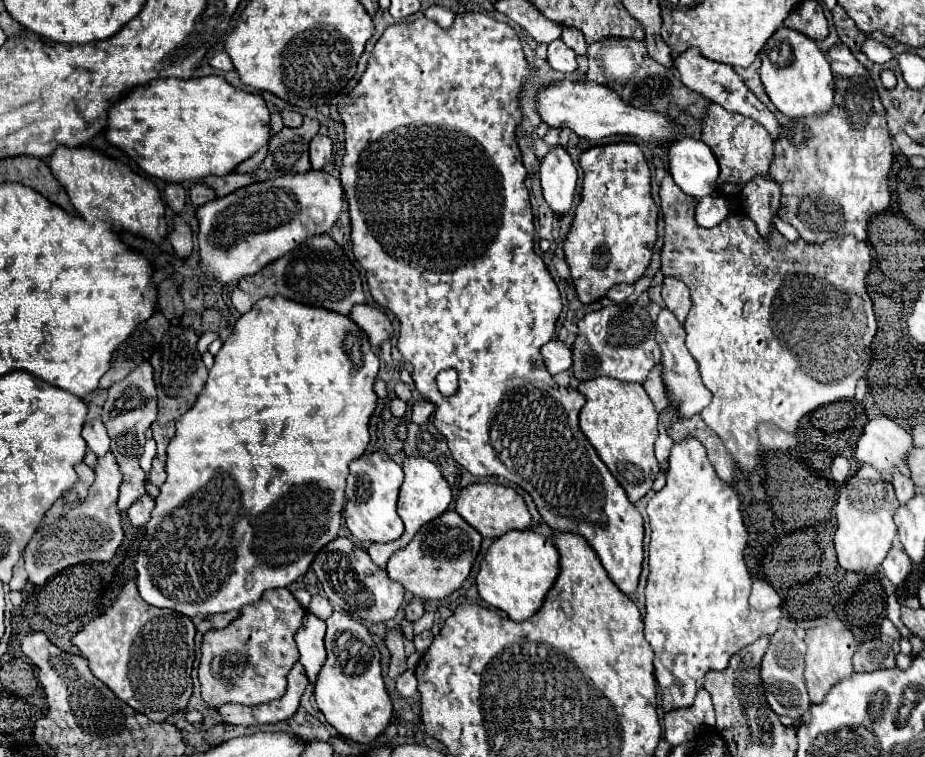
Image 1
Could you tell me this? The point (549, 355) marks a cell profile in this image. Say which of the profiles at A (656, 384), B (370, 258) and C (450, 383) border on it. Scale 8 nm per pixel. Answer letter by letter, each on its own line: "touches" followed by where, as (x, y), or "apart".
A: apart
B: touches (543, 359)
C: apart

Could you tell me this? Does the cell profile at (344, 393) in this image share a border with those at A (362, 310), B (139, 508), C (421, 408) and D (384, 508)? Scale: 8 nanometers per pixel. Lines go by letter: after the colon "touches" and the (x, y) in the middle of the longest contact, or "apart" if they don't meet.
A: touches (362, 331)
B: touches (151, 512)
C: apart
D: touches (345, 485)

